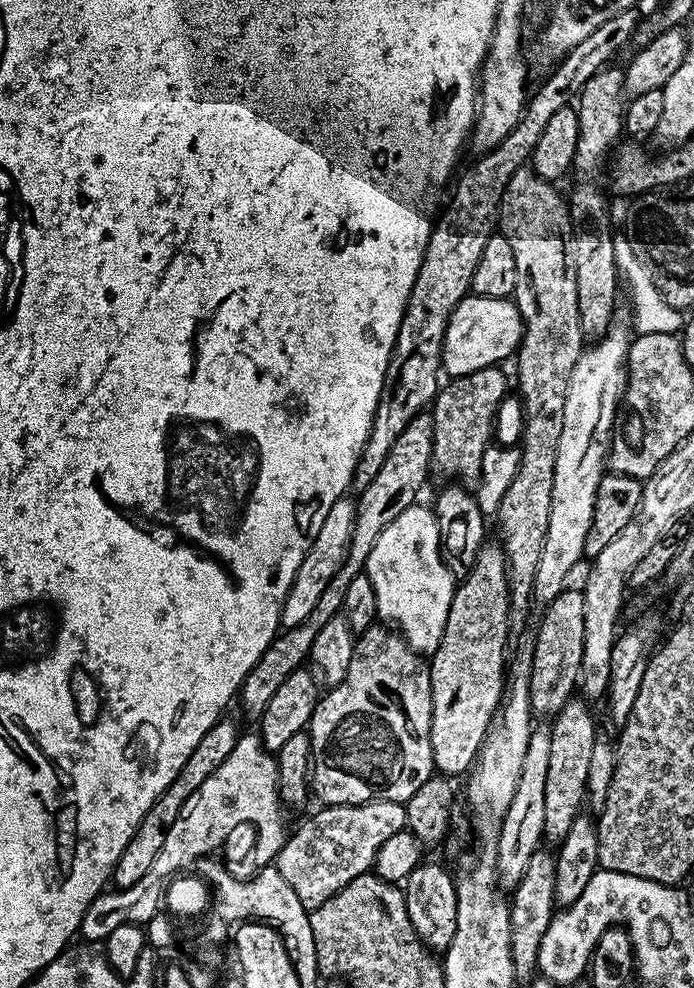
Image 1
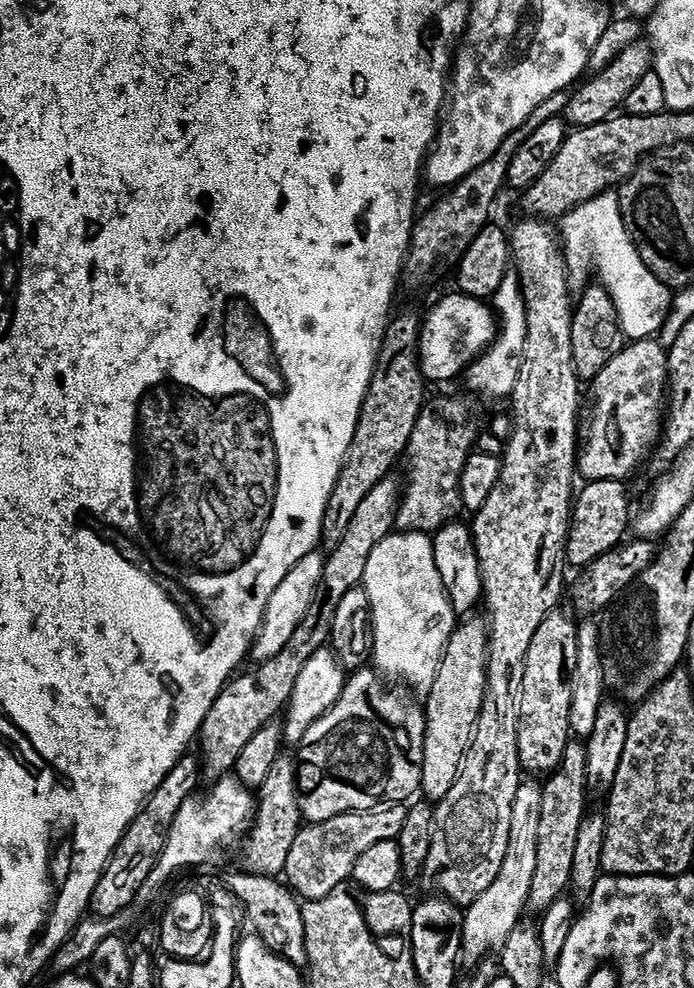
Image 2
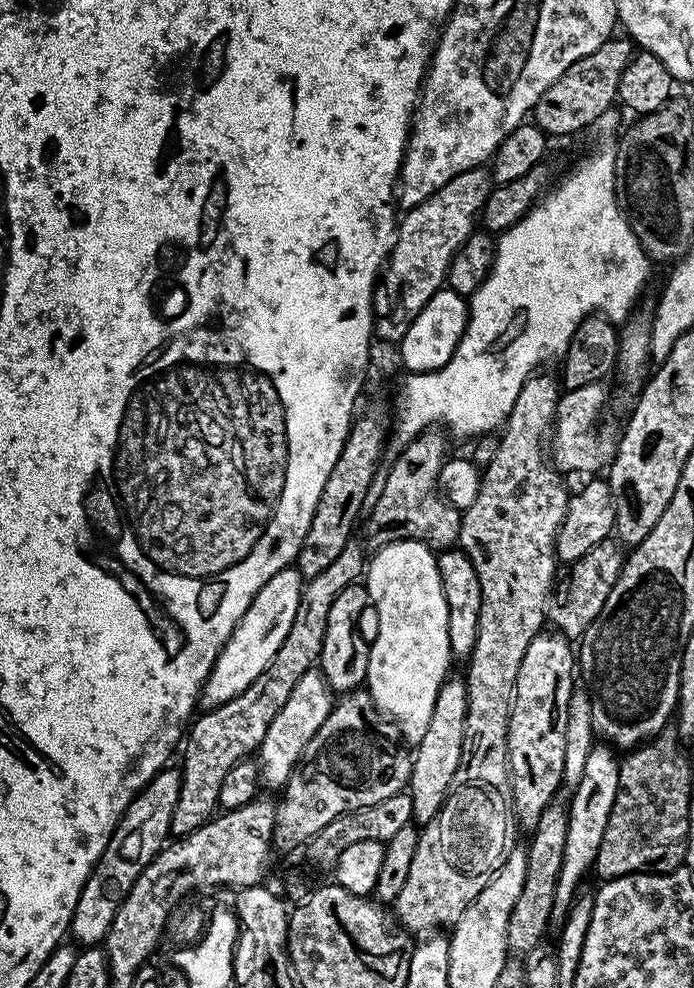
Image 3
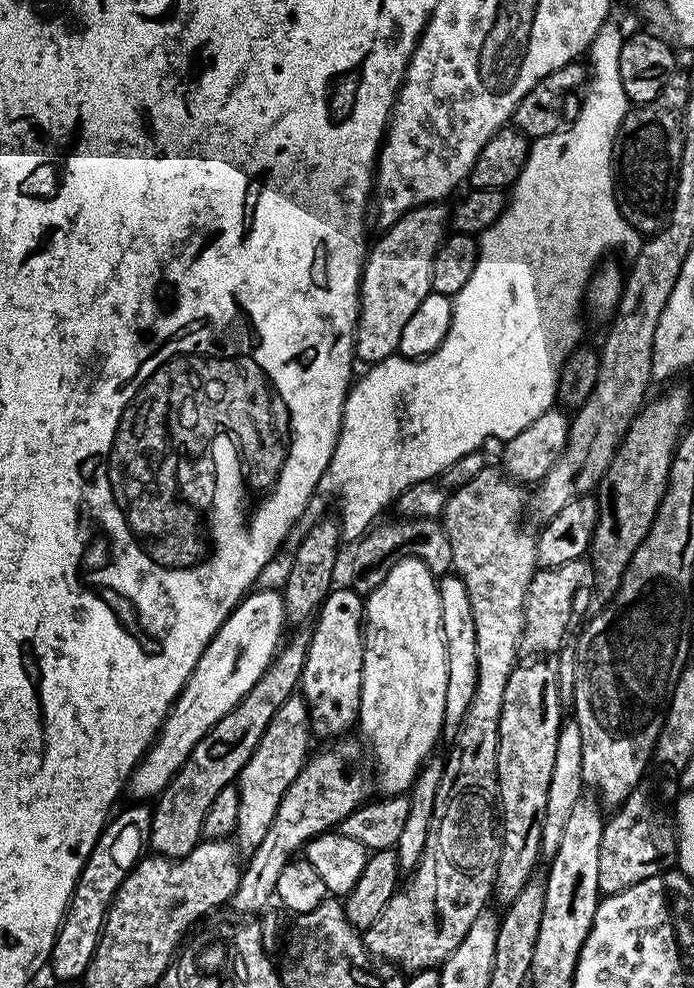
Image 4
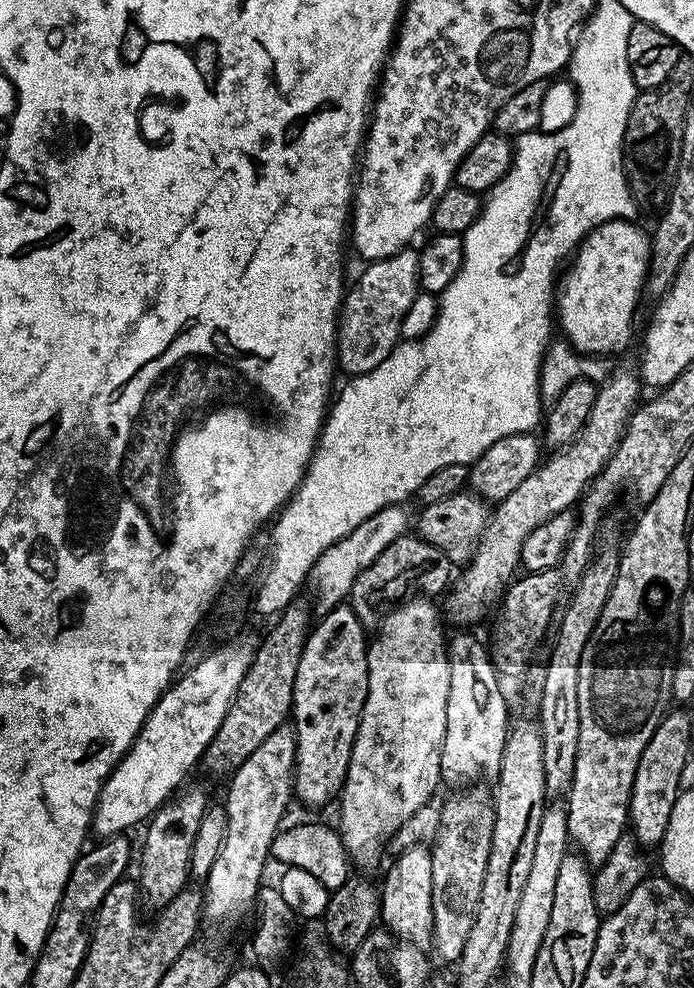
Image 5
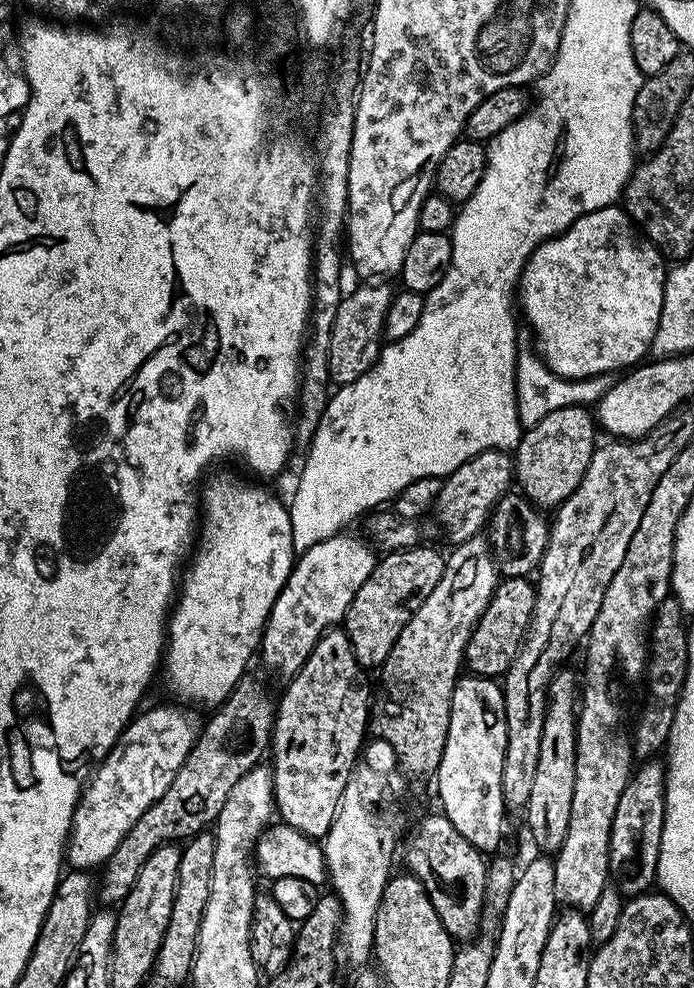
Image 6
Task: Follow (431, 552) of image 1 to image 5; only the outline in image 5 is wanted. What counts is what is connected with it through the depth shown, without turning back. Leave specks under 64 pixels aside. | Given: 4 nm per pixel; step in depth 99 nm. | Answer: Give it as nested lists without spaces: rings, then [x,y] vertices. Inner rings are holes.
[[[409,598],[395,605],[381,619],[374,632],[376,637],[373,640],[371,637],[368,644],[368,693],[366,694],[366,702],[358,722],[358,734],[354,738],[354,746],[350,754],[344,787],[338,793],[338,801],[340,800],[340,824],[338,823],[340,840],[344,843],[344,849],[348,851],[349,861],[355,867],[356,864],[360,868],[374,867],[379,862],[380,855],[385,855],[389,838],[402,826],[402,822],[406,822],[406,818],[410,818],[415,812],[425,808],[431,801],[428,799],[435,794],[436,787],[442,784],[440,767],[442,766],[442,746],[446,738],[446,702],[450,698],[450,662],[448,661],[446,636],[444,640],[444,632],[440,629],[440,616],[436,613],[435,606],[428,600],[431,599]]]

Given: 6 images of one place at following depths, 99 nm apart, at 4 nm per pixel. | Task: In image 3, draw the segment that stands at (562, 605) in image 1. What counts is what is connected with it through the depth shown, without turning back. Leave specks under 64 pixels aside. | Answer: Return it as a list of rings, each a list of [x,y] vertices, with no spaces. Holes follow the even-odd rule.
[[[542,630],[526,646],[522,666],[518,666],[516,690],[512,694],[512,713],[508,723],[508,784],[512,788],[512,810],[516,823],[525,833],[530,834],[538,826],[538,818],[546,806],[557,799],[556,791],[561,791],[564,783],[564,763],[566,762],[566,710],[570,706],[572,672],[577,671],[578,660],[569,637],[561,636],[555,630]]]

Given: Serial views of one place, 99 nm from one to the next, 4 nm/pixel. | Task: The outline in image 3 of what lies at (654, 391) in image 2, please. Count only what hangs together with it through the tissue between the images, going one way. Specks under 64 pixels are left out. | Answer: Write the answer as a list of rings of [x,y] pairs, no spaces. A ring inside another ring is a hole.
[[[603,383],[599,384],[591,384],[590,386],[578,386],[577,388],[570,388],[564,391],[561,391],[560,394],[560,401],[556,403],[556,418],[554,421],[554,431],[551,433],[550,436],[550,460],[551,463],[554,465],[557,472],[561,474],[567,474],[567,472],[592,472],[588,474],[596,474],[599,472],[596,472],[599,470],[607,469],[608,465],[611,464],[613,456],[616,455],[616,446],[617,441],[615,439],[612,440],[608,436],[603,436],[602,433],[600,433],[600,415],[604,412],[604,403],[608,400],[608,392],[606,389],[604,389],[605,385]]]

